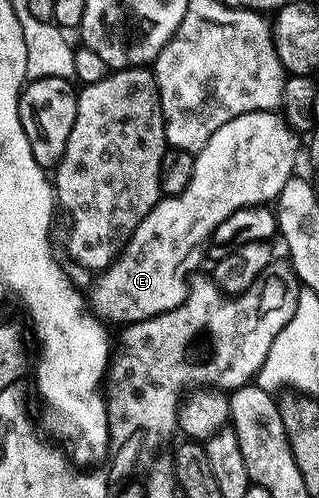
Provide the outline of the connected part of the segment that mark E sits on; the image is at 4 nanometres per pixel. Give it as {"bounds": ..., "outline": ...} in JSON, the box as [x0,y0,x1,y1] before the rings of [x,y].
{"bounds":[90,111,300,326],"outline":[[[279,111],[238,114],[238,118],[230,118],[230,122],[218,126],[218,130],[210,134],[210,142],[206,142],[206,146],[195,153],[194,178],[190,178],[190,186],[186,186],[180,196],[161,198],[152,207],[150,214],[142,218],[138,230],[134,230],[120,257],[95,277],[92,296],[90,292],[91,307],[105,321],[117,320],[120,326],[174,310],[174,306],[178,306],[188,296],[191,260],[204,243],[207,245],[211,241],[214,230],[218,230],[218,226],[226,222],[230,214],[243,208],[252,208],[256,204],[267,205],[280,195],[282,186],[286,186],[286,182],[297,171],[296,151],[300,144],[296,140],[299,140],[297,133],[292,131]]]}

